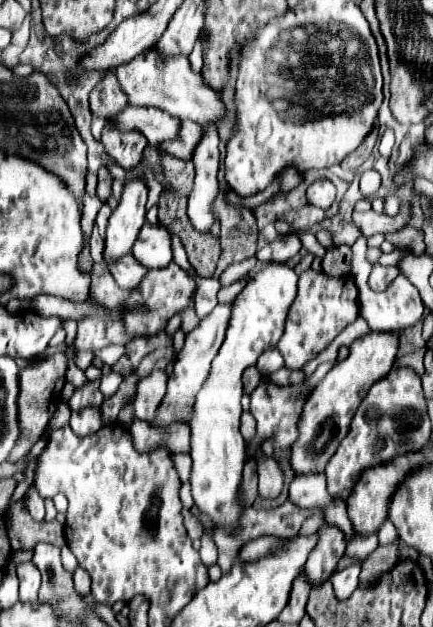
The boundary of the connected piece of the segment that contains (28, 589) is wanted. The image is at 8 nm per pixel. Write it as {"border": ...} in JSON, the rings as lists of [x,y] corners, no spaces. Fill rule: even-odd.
{"border":[[[27,561],[17,565],[17,577],[19,577],[19,601],[37,601],[37,591],[41,585],[41,573],[39,569]]]}

